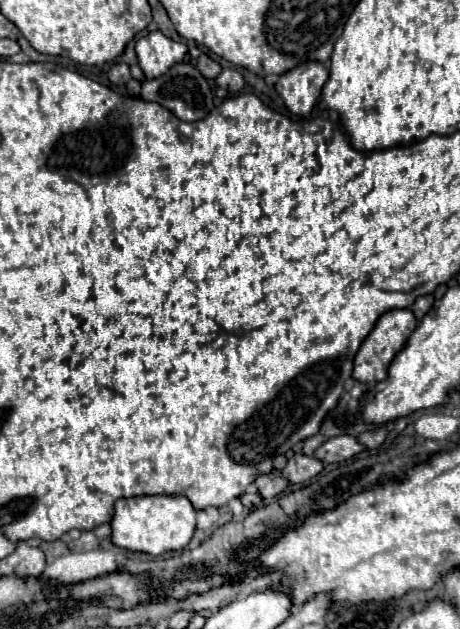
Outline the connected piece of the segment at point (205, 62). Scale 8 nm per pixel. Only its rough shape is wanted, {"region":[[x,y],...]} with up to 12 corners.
{"region":[[208,55],[198,57],[196,69],[206,79],[222,71],[216,61]]}

